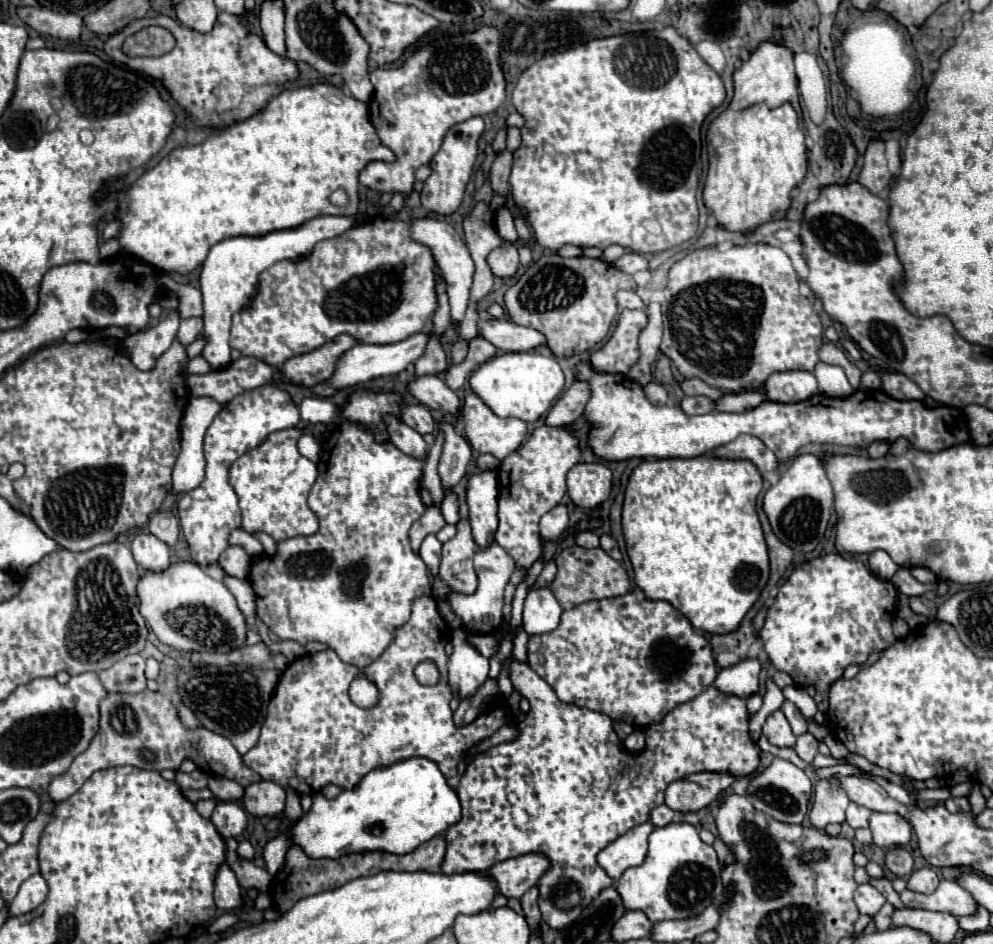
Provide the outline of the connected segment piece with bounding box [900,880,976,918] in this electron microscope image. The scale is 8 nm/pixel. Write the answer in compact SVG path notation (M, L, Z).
M942 880L940 886L932 894L920 894L912 890L904 890L900 894L906 908L922 908L922 910L940 910L960 916L968 916L976 912L976 902L972 896L952 880Z

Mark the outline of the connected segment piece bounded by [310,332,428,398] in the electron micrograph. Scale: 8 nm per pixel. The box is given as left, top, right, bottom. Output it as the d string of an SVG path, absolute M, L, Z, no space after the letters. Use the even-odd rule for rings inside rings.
M420 332L420 334L414 334L402 342L396 342L396 344L356 344L354 348L350 348L348 352L344 352L338 362L336 362L336 368L332 372L330 378L314 384L310 390L312 394L316 396L334 396L338 390L346 390L346 388L352 388L356 384L362 384L362 382L368 382L368 380L374 380L374 378L380 378L380 376L390 376L390 374L398 374L402 372L408 364L412 364L414 360L420 358L420 354L424 354L424 346L428 342L428 334Z

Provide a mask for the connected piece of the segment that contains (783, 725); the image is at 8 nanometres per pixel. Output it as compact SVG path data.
M776 710L776 712L772 712L766 718L762 734L774 746L794 746L796 744L796 736L792 734L792 730L788 726L788 720L786 720L786 716L784 716L782 710Z

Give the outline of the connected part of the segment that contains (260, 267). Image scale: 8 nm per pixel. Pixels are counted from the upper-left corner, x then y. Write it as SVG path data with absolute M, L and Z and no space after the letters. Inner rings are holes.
M318 216L304 222L298 228L290 230L276 230L264 236L234 236L218 242L212 246L200 274L200 290L204 296L204 330L202 338L206 340L202 356L210 364L212 370L222 370L230 364L230 324L232 314L247 306L256 292L258 274L264 272L268 266L280 260L296 260L310 254L312 246L320 240L340 236L344 230L352 228L360 218L344 218L344 216Z

